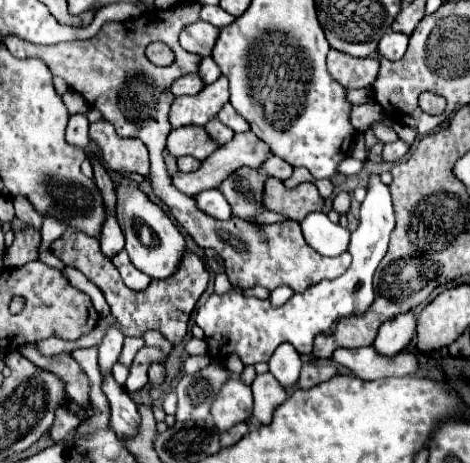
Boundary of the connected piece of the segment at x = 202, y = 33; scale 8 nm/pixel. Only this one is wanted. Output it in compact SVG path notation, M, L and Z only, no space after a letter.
M196 21L196 23L186 26L181 31L179 42L186 51L206 57L206 55L212 53L218 35L220 35L220 29L212 27L210 23Z

